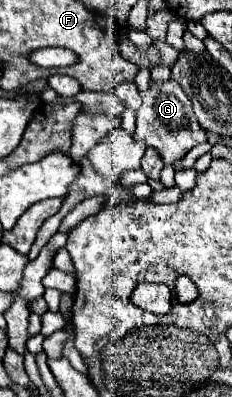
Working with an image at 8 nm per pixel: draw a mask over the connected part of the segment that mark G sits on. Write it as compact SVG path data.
M165 80L165 82L151 82L149 90L141 94L143 104L137 110L137 130L133 134L133 138L139 142L145 142L151 148L157 148L157 152L161 154L165 164L171 164L179 158L183 158L193 146L207 142L207 134L205 130L201 130L195 122L193 116L193 106L191 100L187 98L187 94L183 92L183 88L179 86L179 82L175 80Z

